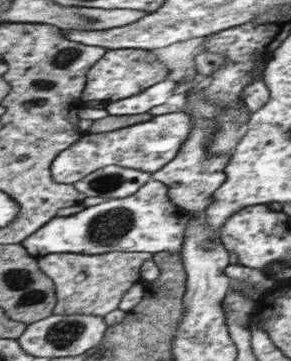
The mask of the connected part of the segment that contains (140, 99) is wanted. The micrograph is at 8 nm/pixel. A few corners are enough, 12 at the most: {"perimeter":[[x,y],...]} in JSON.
{"perimeter":[[165,79],[106,103],[108,115],[139,115],[167,103],[177,83]]}

